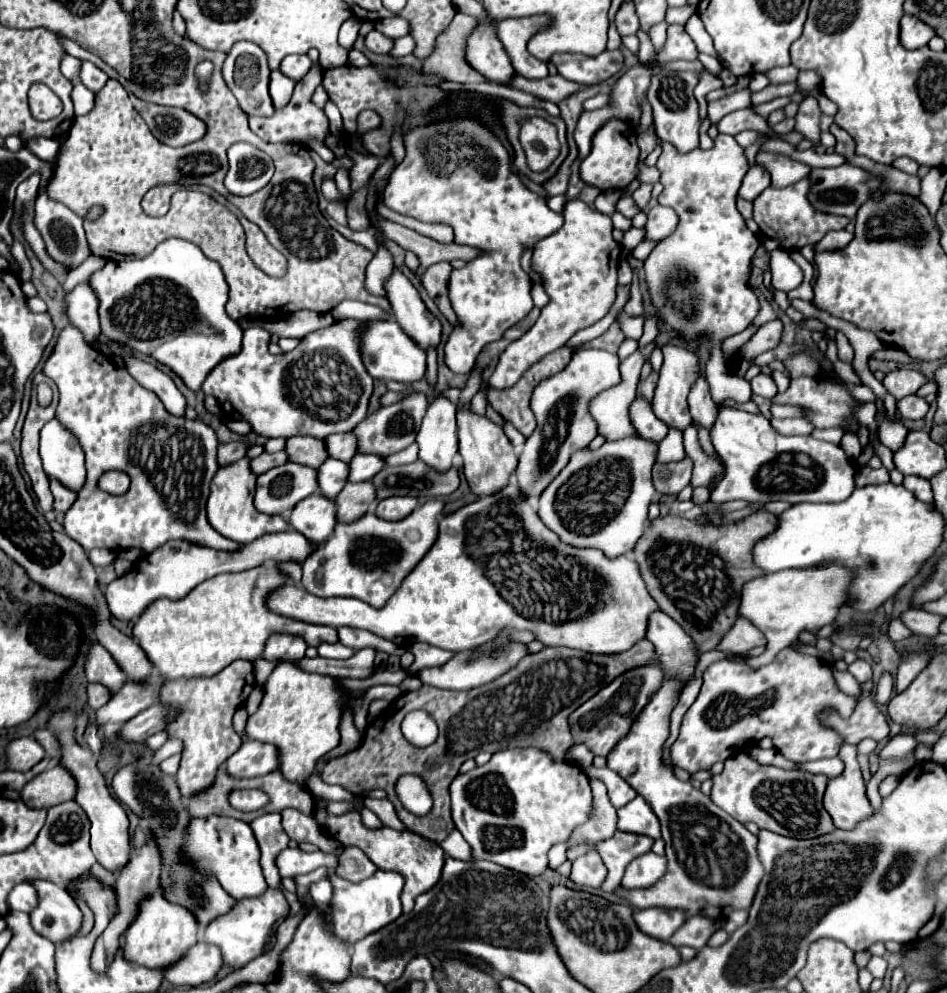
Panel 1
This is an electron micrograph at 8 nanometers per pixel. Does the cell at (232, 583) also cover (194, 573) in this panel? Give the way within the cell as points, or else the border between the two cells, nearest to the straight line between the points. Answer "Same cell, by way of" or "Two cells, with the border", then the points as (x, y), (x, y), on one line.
Two cells, with the border (163, 598), (170, 598), (171, 600), (183, 599), (199, 584), (219, 574), (244, 572), (251, 568), (264, 566), (266, 563)

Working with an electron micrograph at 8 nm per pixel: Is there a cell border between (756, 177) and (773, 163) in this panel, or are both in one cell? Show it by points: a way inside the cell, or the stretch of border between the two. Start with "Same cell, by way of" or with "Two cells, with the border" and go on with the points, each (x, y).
Two cells, with the border (756, 165), (762, 166), (763, 170), (766, 170), (770, 174), (770, 179), (772, 179), (772, 185)

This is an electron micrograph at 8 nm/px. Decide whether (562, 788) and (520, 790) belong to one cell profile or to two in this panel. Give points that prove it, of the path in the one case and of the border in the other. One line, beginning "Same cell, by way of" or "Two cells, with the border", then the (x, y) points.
Same cell, by way of (543, 777)

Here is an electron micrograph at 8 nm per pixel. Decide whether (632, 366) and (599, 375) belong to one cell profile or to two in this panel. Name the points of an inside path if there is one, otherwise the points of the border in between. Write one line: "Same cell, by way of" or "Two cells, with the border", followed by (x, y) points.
Two cells, with the border (598, 435), (597, 423), (588, 413), (588, 405), (603, 390), (619, 385), (621, 381), (620, 361)

